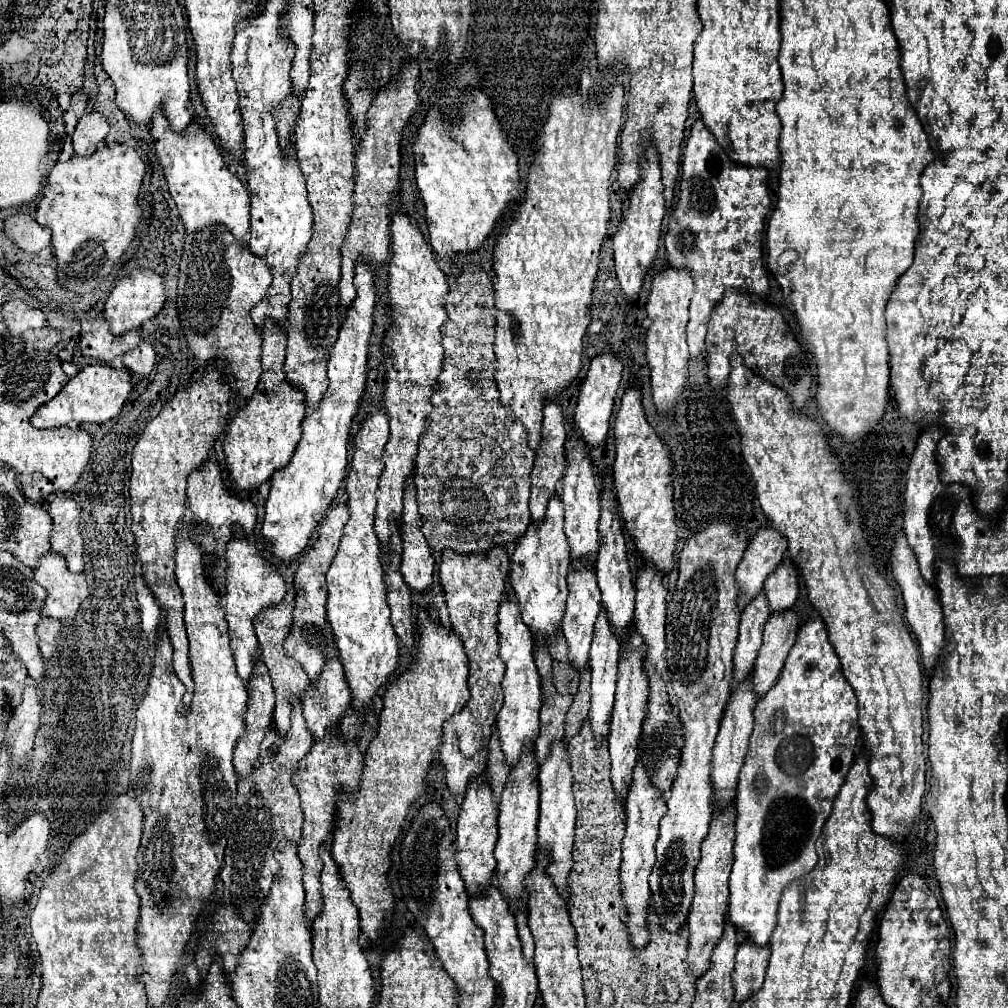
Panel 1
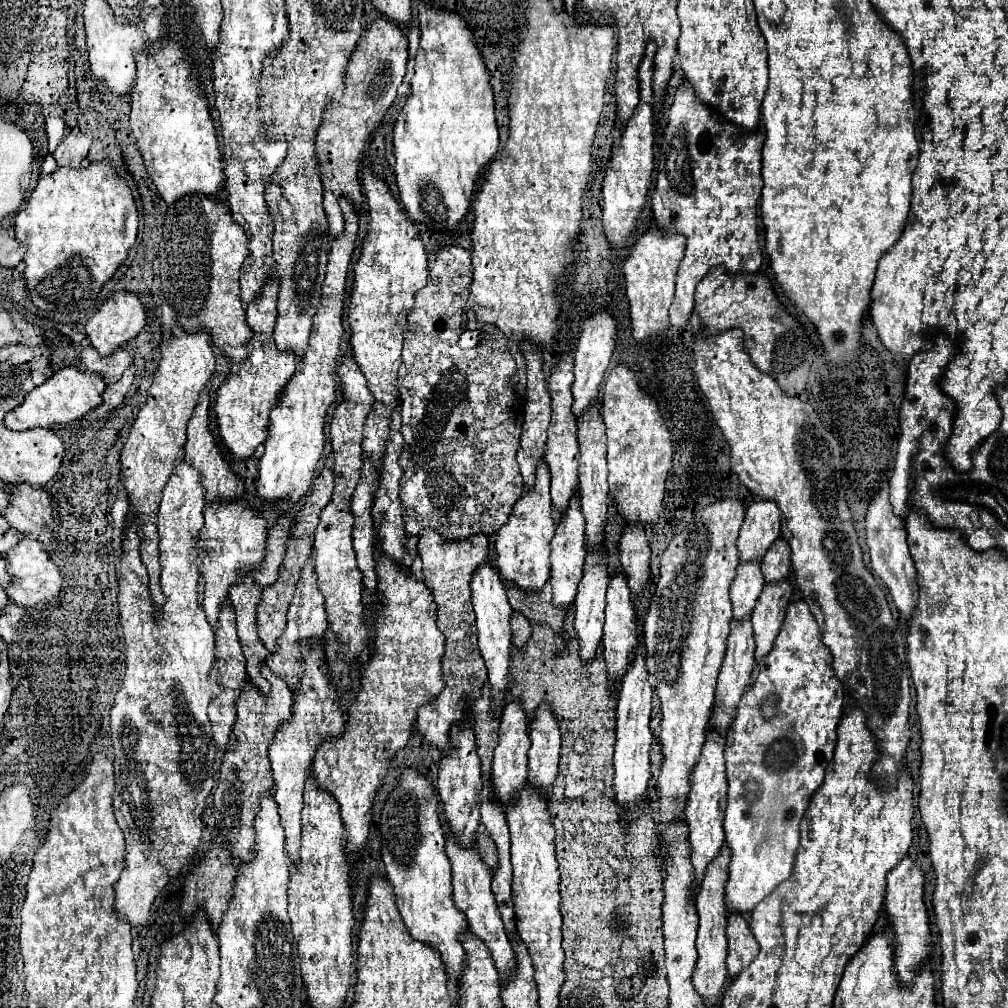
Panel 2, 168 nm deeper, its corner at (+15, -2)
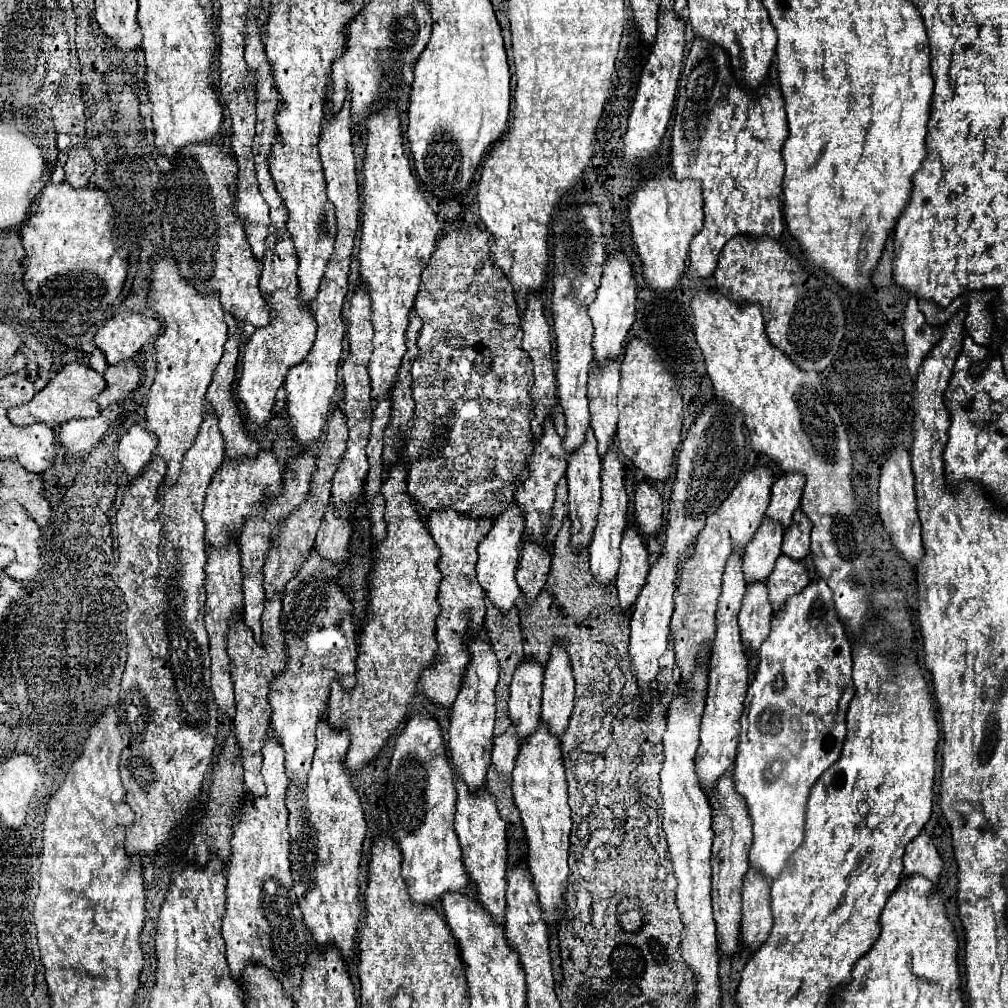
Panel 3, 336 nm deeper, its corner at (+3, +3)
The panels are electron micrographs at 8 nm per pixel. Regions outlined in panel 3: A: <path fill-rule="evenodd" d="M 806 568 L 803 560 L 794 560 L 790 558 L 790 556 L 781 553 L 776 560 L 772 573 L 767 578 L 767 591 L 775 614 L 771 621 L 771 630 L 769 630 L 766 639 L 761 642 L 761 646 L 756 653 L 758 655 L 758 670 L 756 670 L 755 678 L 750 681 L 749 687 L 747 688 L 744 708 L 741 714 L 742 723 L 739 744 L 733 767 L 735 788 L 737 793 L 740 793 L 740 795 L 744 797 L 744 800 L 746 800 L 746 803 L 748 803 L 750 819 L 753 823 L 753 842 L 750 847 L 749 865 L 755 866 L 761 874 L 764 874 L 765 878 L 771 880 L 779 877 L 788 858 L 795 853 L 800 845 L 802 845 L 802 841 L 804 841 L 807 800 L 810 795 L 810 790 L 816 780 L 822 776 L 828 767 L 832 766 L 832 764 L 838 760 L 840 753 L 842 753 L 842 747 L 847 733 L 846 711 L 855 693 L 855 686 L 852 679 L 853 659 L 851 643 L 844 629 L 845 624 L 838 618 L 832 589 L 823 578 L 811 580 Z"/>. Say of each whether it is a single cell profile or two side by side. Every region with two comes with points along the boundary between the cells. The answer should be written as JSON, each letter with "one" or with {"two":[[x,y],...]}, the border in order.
{"A":{"two":[[811,581],[799,592],[791,594],[781,604],[779,609],[774,612]]}}

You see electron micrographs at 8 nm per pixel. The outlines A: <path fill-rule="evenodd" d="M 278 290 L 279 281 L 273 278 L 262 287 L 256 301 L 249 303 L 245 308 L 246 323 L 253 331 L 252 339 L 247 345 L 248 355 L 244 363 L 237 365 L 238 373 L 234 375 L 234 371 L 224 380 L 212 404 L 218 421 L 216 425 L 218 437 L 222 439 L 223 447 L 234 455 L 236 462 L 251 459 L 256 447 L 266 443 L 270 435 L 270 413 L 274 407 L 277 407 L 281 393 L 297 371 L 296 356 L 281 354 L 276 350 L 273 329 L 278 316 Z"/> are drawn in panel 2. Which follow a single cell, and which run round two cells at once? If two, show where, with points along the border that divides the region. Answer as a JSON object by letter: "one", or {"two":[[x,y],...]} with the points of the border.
{"A":"one"}

